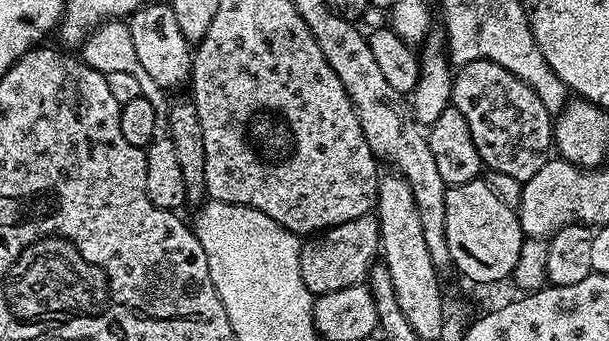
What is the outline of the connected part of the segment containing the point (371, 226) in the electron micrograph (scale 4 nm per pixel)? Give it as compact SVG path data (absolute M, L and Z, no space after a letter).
M371 214L353 218L302 241L299 249L301 278L308 282L316 280L320 289L332 292L345 286L362 284L368 279L371 265L376 263L380 252L378 219Z

